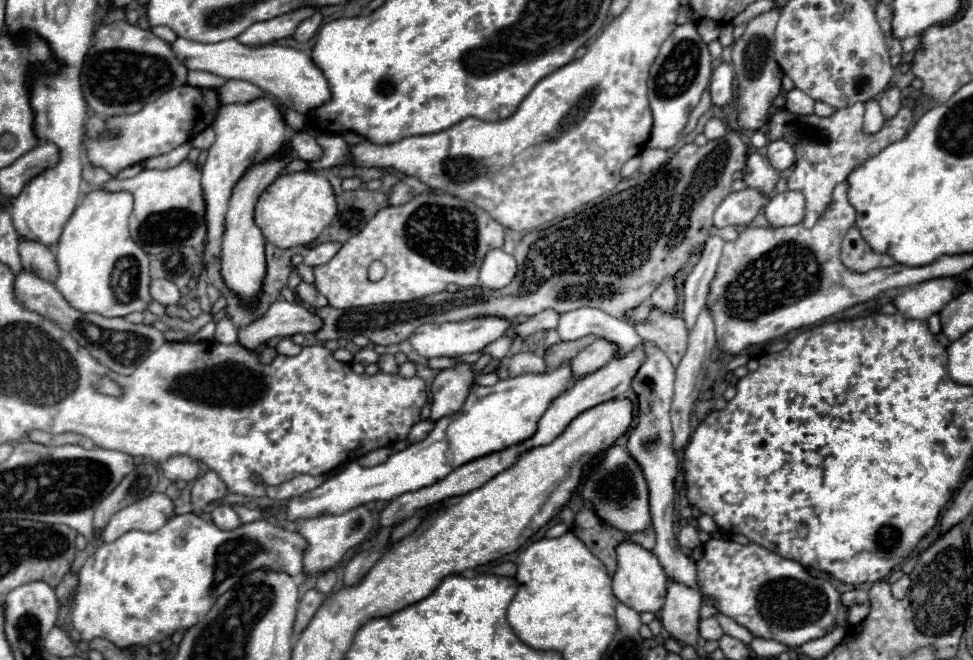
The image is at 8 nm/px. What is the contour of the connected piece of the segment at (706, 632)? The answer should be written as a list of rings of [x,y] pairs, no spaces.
[[[711,616],[711,618],[701,620],[701,624],[699,624],[699,634],[701,634],[705,640],[719,640],[719,638],[723,636],[723,630],[721,630],[717,618]]]

